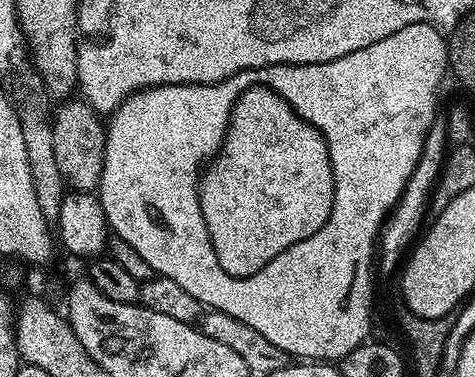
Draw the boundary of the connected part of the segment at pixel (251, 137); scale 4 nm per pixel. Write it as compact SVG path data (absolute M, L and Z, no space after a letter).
M260 85L246 91L234 103L224 142L200 175L200 206L206 231L222 263L232 277L252 277L294 243L310 239L330 219L334 203L334 171L324 137L306 123L284 99Z

